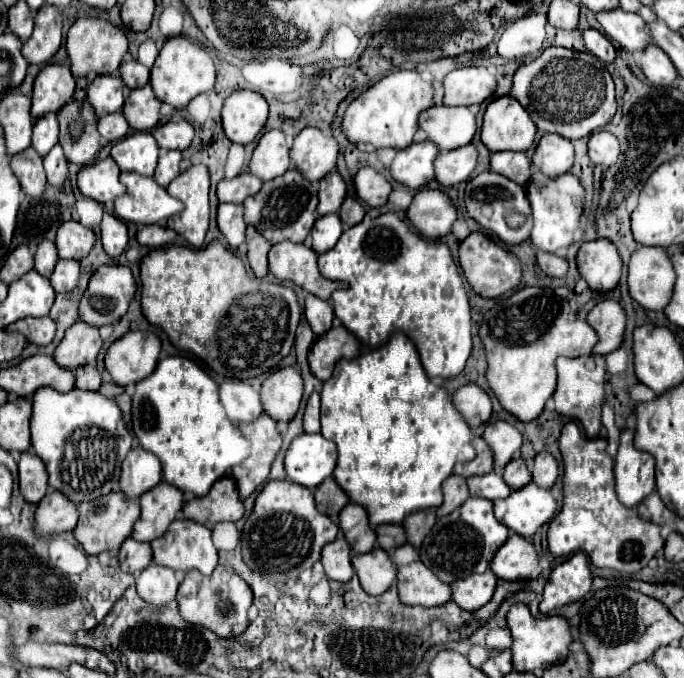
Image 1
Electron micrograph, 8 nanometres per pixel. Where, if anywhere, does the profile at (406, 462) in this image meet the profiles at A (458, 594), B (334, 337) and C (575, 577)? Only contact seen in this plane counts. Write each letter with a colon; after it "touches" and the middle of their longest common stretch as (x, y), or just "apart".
A: apart
B: touches (338, 362)
C: apart

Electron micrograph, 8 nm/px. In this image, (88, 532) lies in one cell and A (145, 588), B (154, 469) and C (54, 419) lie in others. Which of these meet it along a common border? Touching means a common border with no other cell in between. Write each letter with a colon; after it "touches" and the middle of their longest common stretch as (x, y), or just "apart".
A: apart
B: touches (126, 496)
C: touches (99, 497)

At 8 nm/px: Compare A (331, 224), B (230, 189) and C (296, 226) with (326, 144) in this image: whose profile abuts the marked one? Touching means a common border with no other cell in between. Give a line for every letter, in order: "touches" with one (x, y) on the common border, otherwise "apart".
A: apart
B: apart
C: touches (302, 174)

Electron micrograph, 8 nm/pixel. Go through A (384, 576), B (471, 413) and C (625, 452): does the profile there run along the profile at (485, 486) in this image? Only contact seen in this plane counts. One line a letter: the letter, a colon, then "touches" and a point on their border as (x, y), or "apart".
A: apart
B: apart
C: apart

